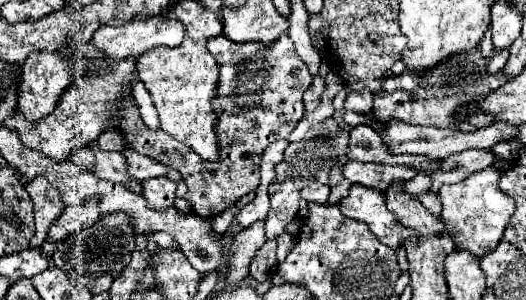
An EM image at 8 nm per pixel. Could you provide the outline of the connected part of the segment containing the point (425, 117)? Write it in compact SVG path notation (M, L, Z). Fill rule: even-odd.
M472 50L470 54L460 54L450 58L448 64L440 64L430 74L424 76L408 70L400 76L390 76L376 92L372 110L374 114L378 114L378 118L382 118L382 122L390 122L390 118L398 118L408 124L448 128L450 114L454 114L456 106L464 102L472 102L474 98L482 98L482 94L490 94L494 92L494 88L500 88L506 82L502 72L488 74L484 70L488 62L490 58L484 58L480 50Z

